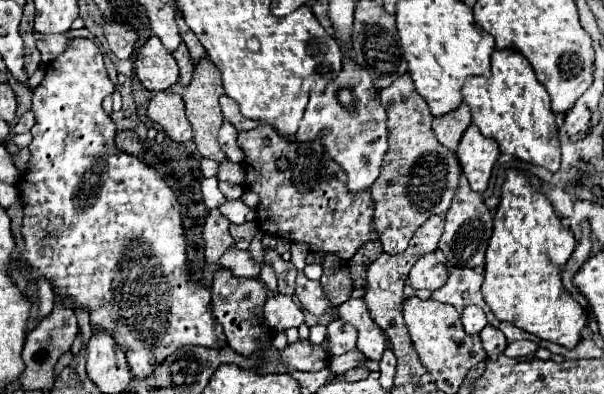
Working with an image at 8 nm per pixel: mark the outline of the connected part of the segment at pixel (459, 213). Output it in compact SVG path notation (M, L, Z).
M461 174L455 198L451 202L451 208L447 210L445 234L441 236L439 250L447 258L449 266L457 266L457 268L481 266L485 262L483 256L485 256L485 250L487 250L487 242L491 240L491 232L493 232L493 214L485 206L483 196L479 192L473 192L469 188L467 178Z

